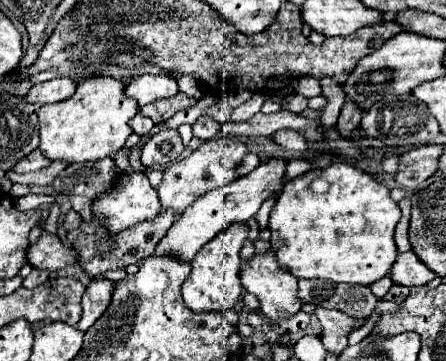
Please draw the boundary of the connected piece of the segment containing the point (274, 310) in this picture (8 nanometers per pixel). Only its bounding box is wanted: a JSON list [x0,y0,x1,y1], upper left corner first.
[240,248,302,320]

